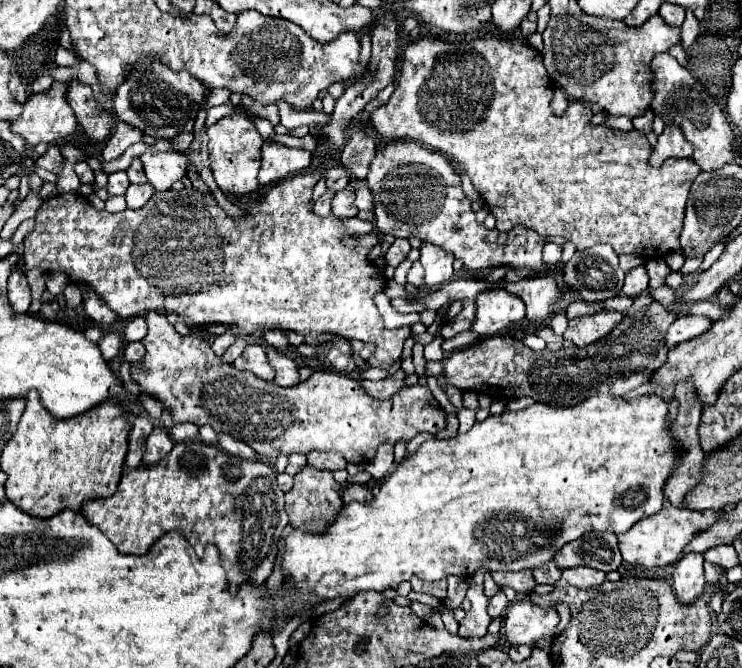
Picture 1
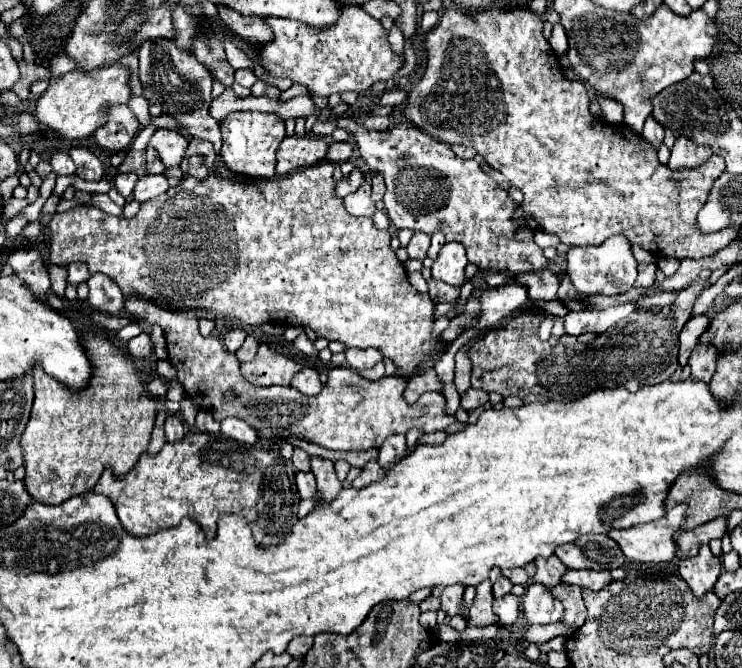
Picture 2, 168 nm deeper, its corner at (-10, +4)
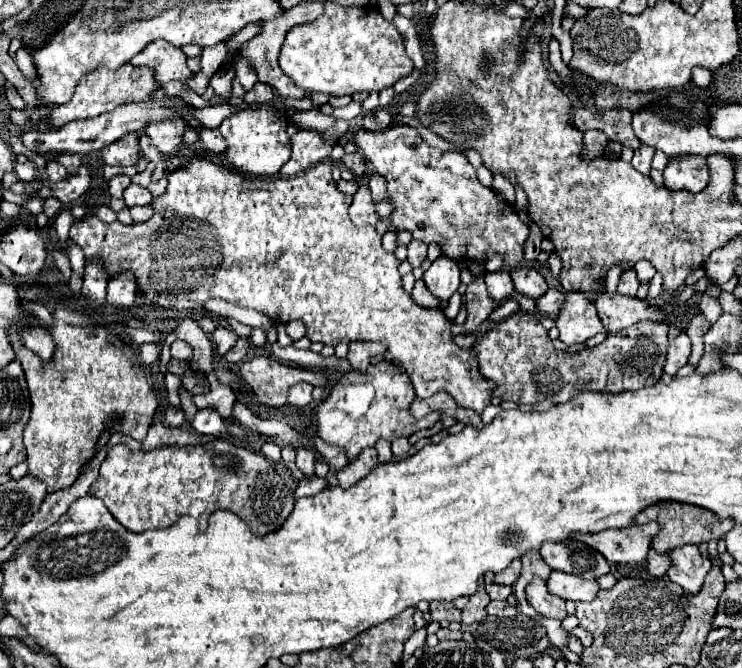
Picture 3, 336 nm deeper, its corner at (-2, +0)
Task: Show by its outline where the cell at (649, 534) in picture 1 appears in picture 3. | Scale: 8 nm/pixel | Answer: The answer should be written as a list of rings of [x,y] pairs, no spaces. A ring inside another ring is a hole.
[[[652,521],[646,525],[632,525],[628,529],[606,529],[604,533],[588,533],[576,539],[600,551],[608,561],[638,565],[646,561],[652,539],[658,531],[660,525]]]

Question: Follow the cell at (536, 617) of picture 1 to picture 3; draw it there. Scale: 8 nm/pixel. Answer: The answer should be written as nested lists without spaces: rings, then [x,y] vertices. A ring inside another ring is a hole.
[[[540,579],[532,581],[526,587],[526,599],[544,617],[550,617],[550,619],[564,619],[566,617],[564,599],[550,593],[546,587],[546,581],[540,581]]]

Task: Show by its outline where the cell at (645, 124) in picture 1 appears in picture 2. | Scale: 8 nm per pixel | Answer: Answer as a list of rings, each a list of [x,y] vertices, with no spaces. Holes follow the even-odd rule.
[[[650,115],[644,123],[644,129],[642,129],[642,137],[646,141],[650,141],[650,145],[656,145],[656,149],[660,149],[662,141],[664,141],[664,127]]]

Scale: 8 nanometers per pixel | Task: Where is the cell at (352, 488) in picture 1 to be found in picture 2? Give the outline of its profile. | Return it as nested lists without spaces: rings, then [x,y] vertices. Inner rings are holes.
[[[372,459],[372,461],[368,461],[368,463],[364,465],[362,473],[352,481],[352,487],[362,489],[362,487],[366,487],[366,485],[370,485],[370,483],[374,483],[374,481],[380,481],[382,477],[384,477],[384,469],[378,465],[376,459]]]

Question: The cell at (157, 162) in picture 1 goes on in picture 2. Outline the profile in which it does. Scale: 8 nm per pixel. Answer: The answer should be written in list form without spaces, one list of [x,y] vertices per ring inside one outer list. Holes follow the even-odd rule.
[[[156,129],[150,139],[150,145],[158,151],[166,167],[178,167],[188,147],[188,141],[172,129]]]

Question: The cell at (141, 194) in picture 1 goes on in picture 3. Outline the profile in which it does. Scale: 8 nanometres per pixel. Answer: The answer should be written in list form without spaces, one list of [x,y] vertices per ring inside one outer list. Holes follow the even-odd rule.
[[[130,183],[130,187],[124,191],[124,201],[126,201],[128,207],[134,207],[134,205],[150,205],[152,193],[146,187],[142,187],[142,185]]]

